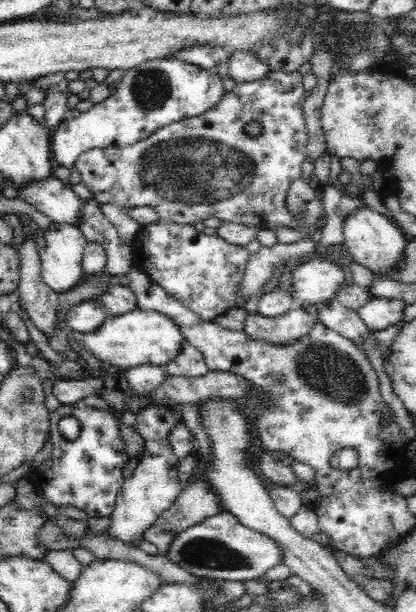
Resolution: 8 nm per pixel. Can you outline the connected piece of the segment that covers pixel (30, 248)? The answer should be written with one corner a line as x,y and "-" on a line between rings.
25,235
24,262
19,263
18,288
21,308
28,313
36,329
50,337
55,332
55,311
58,308
58,292
54,292
41,278
41,260
38,245
33,236

